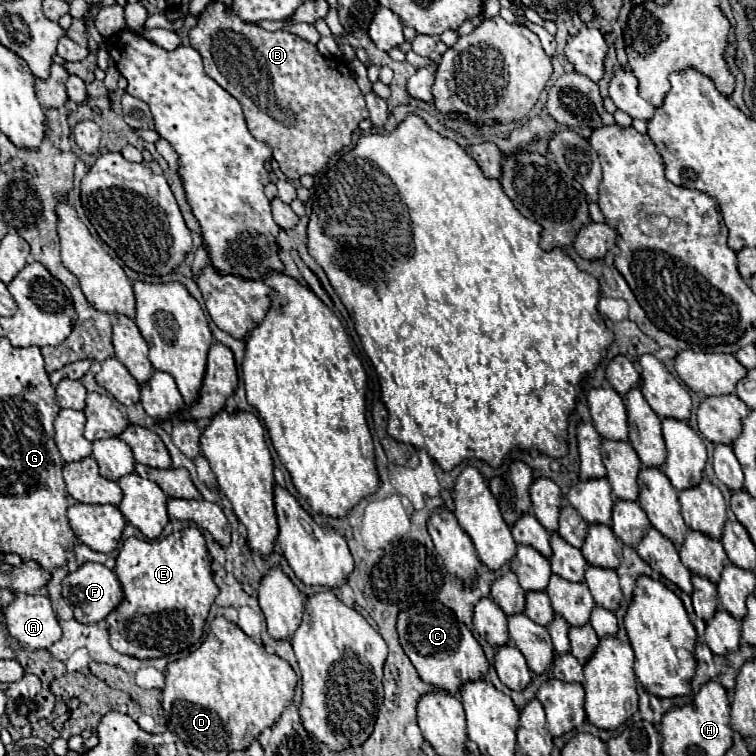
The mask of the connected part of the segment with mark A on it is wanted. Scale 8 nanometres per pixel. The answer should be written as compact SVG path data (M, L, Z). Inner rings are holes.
M16 596L4 618L10 636L26 650L44 650L62 638L62 628L48 596Z

